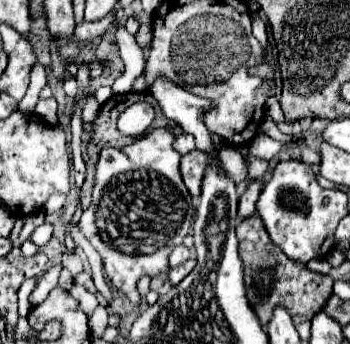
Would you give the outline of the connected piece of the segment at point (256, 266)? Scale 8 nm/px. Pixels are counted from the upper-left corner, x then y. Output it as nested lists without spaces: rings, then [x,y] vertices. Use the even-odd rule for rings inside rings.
[[[257,215],[237,225],[237,237],[239,237],[239,257],[243,259],[243,267],[245,267],[247,299],[263,327],[271,321],[275,307],[285,307],[293,317],[303,315],[307,319],[323,311],[323,305],[333,295],[331,277],[313,273],[303,263],[291,261],[287,255],[277,251],[277,247],[267,237],[267,231],[263,229],[263,223]]]

